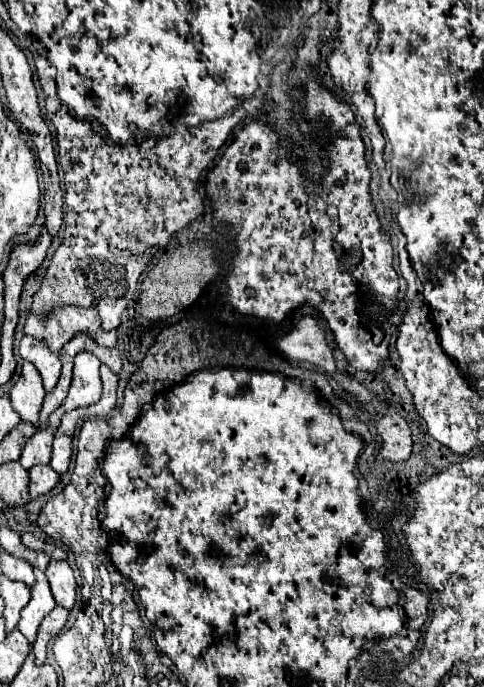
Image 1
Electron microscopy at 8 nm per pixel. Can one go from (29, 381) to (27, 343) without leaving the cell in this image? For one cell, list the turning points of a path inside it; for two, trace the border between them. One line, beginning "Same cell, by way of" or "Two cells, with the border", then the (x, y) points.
Two cells, with the border (24, 361), (29, 361), (31, 365), (35, 366), (35, 369), (38, 369), (39, 377), (42, 377), (43, 385), (46, 391)

